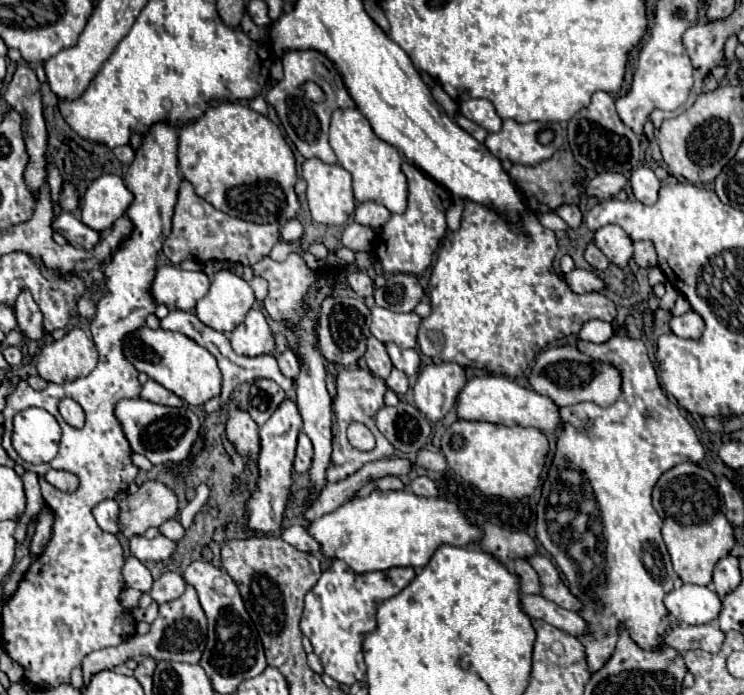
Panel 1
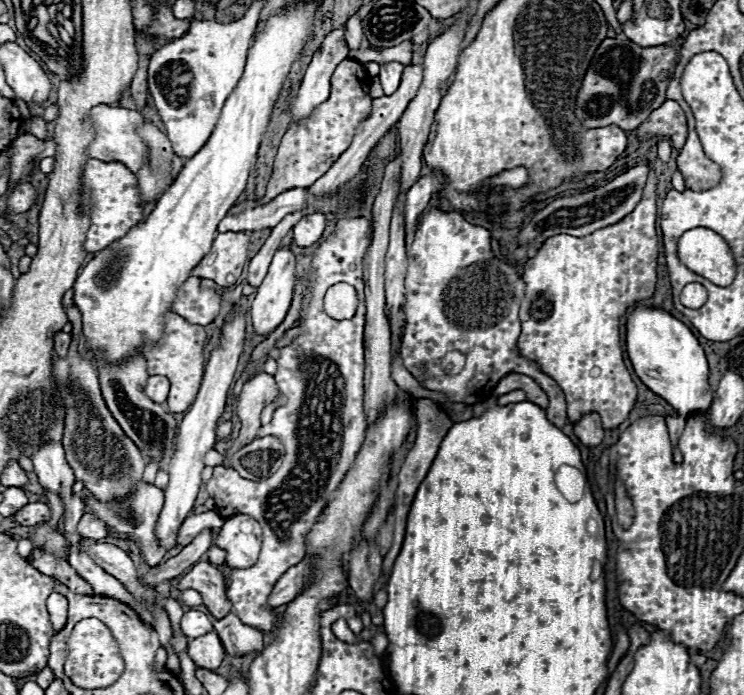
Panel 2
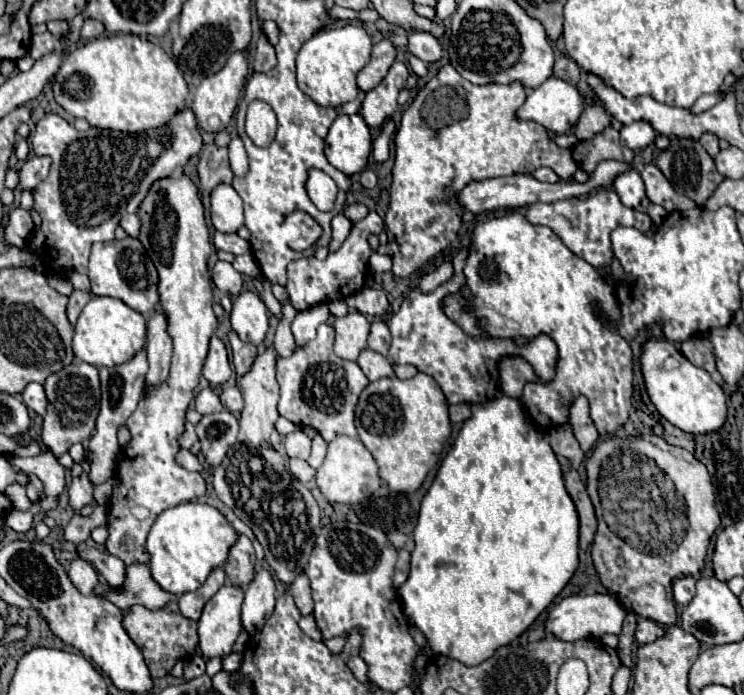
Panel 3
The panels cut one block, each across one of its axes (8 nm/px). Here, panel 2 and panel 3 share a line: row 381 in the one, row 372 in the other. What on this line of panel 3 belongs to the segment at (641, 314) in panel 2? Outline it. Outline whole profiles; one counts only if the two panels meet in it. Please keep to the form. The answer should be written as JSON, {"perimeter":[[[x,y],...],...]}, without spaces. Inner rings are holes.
{"perimeter":[[[648,338],[642,346],[642,376],[646,384],[646,392],[656,406],[656,410],[674,426],[678,426],[684,432],[700,434],[700,432],[714,432],[724,424],[726,416],[726,396],[722,388],[710,378],[710,374],[704,368],[694,366],[690,360],[686,360],[678,348],[672,342],[664,342],[660,338]],[[668,356],[674,356],[680,364],[670,370],[660,370],[664,360]]]}

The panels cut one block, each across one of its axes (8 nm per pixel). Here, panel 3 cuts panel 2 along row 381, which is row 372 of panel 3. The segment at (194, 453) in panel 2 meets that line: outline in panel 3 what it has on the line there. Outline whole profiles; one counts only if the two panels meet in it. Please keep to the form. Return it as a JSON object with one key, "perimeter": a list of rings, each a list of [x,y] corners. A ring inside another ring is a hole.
{"perimeter":[[[212,336],[212,340],[210,340],[210,352],[208,352],[208,358],[204,362],[204,372],[202,374],[212,386],[222,386],[232,376],[226,346],[218,336]]]}

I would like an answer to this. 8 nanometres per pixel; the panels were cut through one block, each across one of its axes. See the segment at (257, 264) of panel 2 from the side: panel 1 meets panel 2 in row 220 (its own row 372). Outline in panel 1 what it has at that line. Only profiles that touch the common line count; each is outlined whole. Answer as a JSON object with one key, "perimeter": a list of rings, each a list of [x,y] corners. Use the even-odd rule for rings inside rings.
{"perimeter":[[[286,350],[284,354],[278,354],[276,356],[276,360],[278,360],[278,368],[280,368],[280,372],[286,376],[286,378],[296,378],[296,372],[300,370],[300,358],[296,356],[296,352],[294,350]]]}

